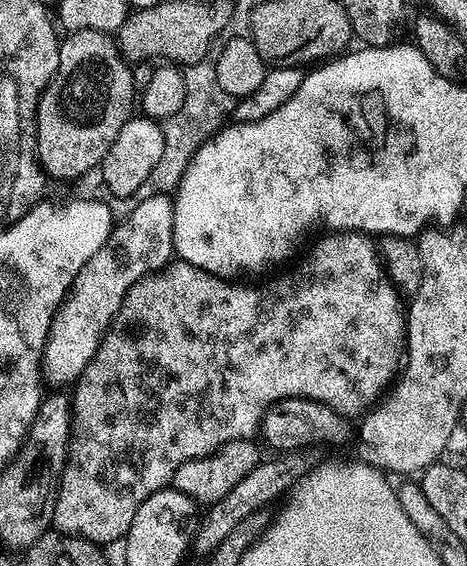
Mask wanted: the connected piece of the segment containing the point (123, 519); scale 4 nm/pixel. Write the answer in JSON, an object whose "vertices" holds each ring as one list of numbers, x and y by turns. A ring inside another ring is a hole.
{"vertices":[[339,231,334,234,335,237,331,241,331,245,323,245,319,249,319,257,311,257,308,261,300,263,296,269,291,269,288,273,283,273,280,277,275,277,272,281,267,282,265,285,259,285,254,289,253,286,235,285,234,283,225,280,222,277,201,271,197,267,193,267,187,261,180,261,178,259,172,260,170,264,164,266,163,269,156,273,150,273,146,277,140,279,135,285,129,289,125,295,125,299,121,303,121,307,117,311,117,315,111,320,111,326,107,328,107,334,103,336,103,341,97,347,97,351,93,355,93,359,85,367,85,371,79,376,78,381,74,382,73,390,73,438,72,445,67,448,67,464,63,467,63,477,59,481,59,487,55,495,55,510,51,516,51,524,58,532,67,534,71,537,82,537,85,540,95,542,100,547,107,547,110,541,122,542,126,538,129,527,133,523,133,515,137,515,137,507,141,507,141,503,145,503,145,499,149,499,149,495,153,495,159,489,166,489,171,485,173,475,177,471,177,467,181,467,181,463,189,463,189,459,197,459,209,455,213,451,220,449,225,443,230,441,242,441,244,439,251,439,256,436,257,430,260,428,260,420,264,411,269,408,274,401,284,400,286,397,304,397,305,400,319,401,321,404,327,405,329,408,335,410,340,415,346,413,355,413,362,407,366,401,374,402,380,396,379,391,388,383,392,382,393,376,390,377,401,361,401,342,405,337,405,313,401,308,399,309,400,294,394,284,385,276,384,270,381,268,380,258,375,258,375,249,377,253,377,245,371,241,372,238,366,233,356,233,354,231],[263,297,275,297,275,305,279,305,279,323,275,327,271,327,271,331,265,333,245,333,245,331,237,331,237,329,245,329,245,327,237,327,237,325,253,325,253,319,259,315,259,311,263,309]]}

